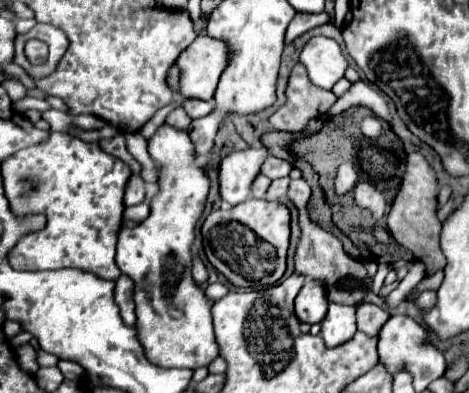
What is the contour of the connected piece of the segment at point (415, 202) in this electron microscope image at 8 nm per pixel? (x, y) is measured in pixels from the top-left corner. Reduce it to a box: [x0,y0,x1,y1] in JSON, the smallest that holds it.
[387,153,447,273]

